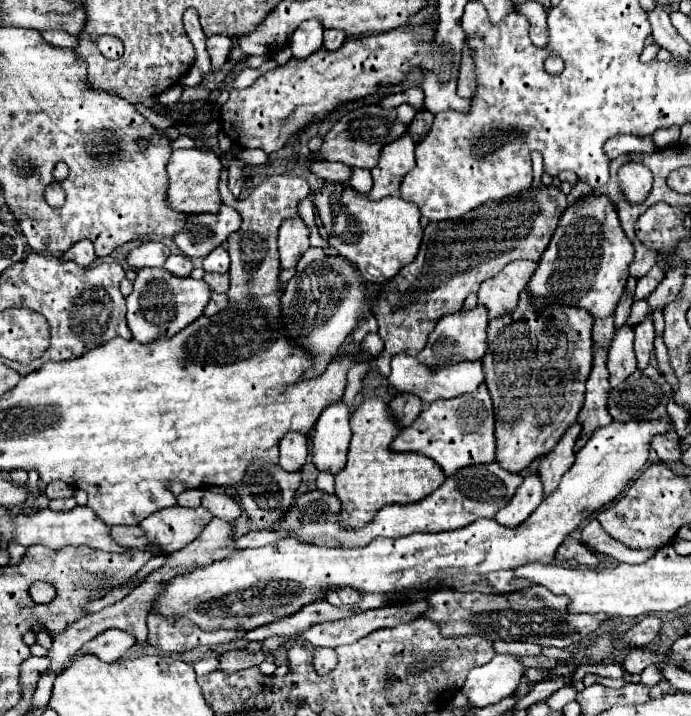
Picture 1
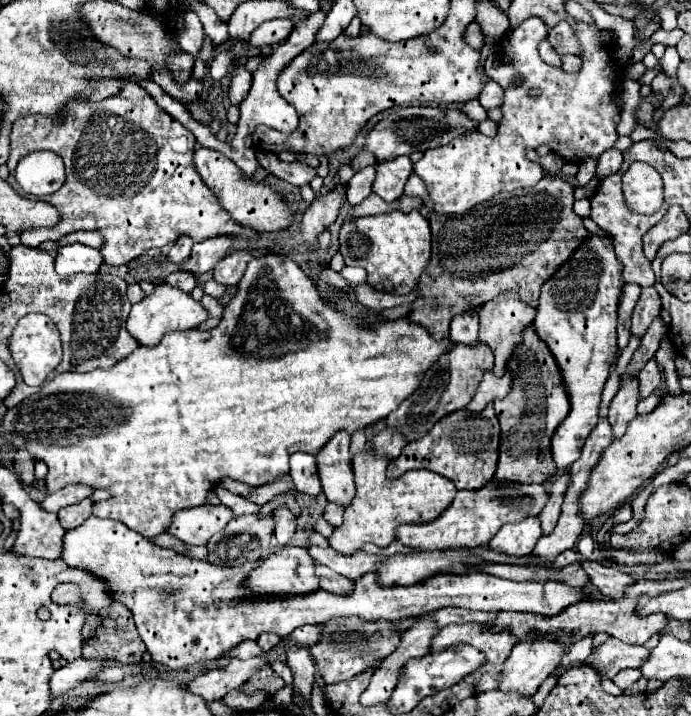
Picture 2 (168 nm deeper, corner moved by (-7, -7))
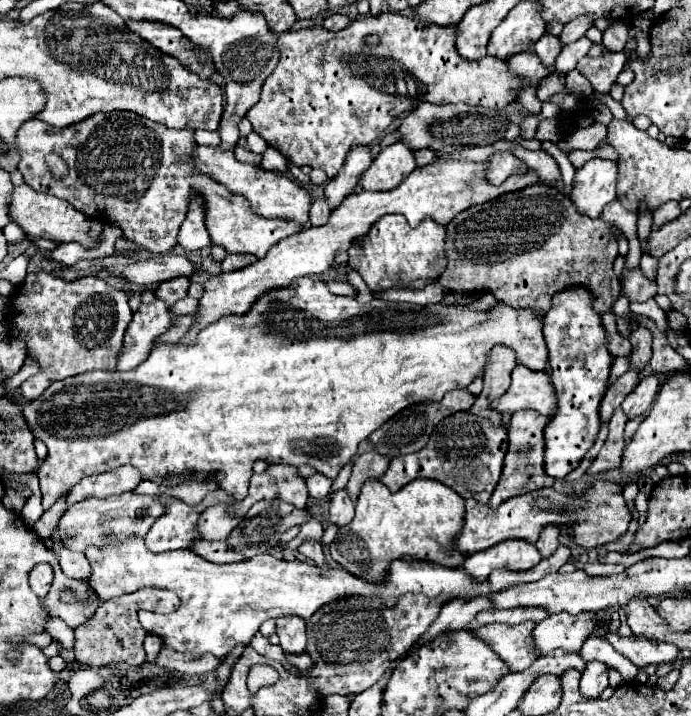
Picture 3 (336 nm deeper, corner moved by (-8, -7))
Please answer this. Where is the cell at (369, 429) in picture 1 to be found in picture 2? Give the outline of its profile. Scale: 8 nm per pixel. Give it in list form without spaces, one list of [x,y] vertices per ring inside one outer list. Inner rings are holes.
[[[364,451],[354,457],[352,469],[356,479],[356,497],[350,507],[344,511],[344,523],[334,529],[330,535],[330,547],[342,555],[354,555],[362,549],[364,543],[374,543],[378,547],[388,547],[396,539],[396,527],[404,523],[430,523],[452,503],[456,495],[456,487],[450,479],[426,471],[416,469],[406,475],[390,481],[386,477],[388,459],[376,457],[370,451]]]

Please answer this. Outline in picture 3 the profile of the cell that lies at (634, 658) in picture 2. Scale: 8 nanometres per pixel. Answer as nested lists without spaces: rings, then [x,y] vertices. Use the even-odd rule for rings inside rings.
[[[589,661],[581,675],[581,691],[585,697],[599,697],[599,693],[609,687],[609,667],[601,661]]]

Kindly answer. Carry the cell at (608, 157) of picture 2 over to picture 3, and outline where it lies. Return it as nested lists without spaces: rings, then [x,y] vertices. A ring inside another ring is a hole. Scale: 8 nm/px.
[[[591,159],[575,175],[571,201],[579,213],[597,219],[603,205],[615,199],[615,181],[617,181],[617,161],[609,159]]]

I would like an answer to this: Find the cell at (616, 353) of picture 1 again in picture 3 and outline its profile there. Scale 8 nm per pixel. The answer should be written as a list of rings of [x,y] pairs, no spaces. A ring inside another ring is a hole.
[[[615,409],[611,421],[609,421],[609,435],[605,445],[601,447],[597,459],[593,461],[593,465],[589,467],[587,473],[601,473],[607,469],[617,469],[621,465],[621,451],[625,447],[625,423],[627,423],[627,415],[623,413],[623,409]]]

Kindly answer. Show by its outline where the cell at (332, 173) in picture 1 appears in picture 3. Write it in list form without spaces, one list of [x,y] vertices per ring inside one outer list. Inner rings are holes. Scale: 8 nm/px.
[[[269,147],[265,153],[263,153],[263,159],[259,163],[261,169],[267,169],[267,171],[273,171],[273,173],[289,173],[289,165],[287,165],[287,159],[273,147]]]

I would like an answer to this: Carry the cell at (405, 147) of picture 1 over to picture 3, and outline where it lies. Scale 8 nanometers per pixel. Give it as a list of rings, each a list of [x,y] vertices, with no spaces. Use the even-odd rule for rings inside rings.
[[[393,143],[385,147],[371,167],[361,175],[361,187],[371,191],[389,191],[397,187],[411,171],[417,169],[413,151],[409,151],[403,143]]]

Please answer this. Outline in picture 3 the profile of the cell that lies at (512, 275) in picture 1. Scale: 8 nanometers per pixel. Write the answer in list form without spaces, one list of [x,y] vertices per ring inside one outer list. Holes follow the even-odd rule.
[[[495,345],[489,351],[489,361],[485,365],[485,377],[483,377],[483,391],[469,409],[473,415],[489,417],[491,413],[489,403],[507,391],[511,383],[511,371],[515,367],[517,367],[517,357],[511,347]]]

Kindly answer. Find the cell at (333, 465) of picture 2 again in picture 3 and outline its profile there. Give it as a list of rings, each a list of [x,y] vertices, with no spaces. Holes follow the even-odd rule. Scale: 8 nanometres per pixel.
[[[345,489],[329,495],[329,519],[337,527],[351,523],[353,515],[355,515],[355,501],[349,497],[349,493]]]

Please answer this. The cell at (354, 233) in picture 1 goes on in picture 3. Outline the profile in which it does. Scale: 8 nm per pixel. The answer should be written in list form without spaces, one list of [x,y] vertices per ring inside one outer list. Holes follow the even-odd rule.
[[[383,215],[371,225],[367,235],[353,239],[347,251],[349,265],[359,271],[373,293],[389,289],[423,289],[445,269],[443,237],[445,227],[433,219],[425,219],[417,227],[409,227],[403,215]]]

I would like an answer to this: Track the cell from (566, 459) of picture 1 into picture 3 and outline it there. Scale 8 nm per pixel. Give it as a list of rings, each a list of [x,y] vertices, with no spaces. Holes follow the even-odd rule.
[[[545,525],[539,539],[537,539],[537,549],[541,551],[541,555],[551,555],[557,549],[559,543],[559,533],[561,529],[557,525]]]

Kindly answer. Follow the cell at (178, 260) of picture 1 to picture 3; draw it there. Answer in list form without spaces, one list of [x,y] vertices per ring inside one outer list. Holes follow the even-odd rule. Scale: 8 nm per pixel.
[[[175,277],[163,281],[157,289],[155,295],[161,299],[167,299],[169,303],[177,303],[179,299],[185,299],[189,291],[189,277]]]

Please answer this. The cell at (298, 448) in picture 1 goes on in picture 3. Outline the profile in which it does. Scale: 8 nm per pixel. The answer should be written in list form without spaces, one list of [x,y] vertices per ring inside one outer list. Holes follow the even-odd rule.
[[[315,473],[315,475],[307,477],[305,483],[307,483],[307,489],[309,489],[309,495],[315,497],[315,499],[325,499],[331,491],[331,481],[321,473]]]

